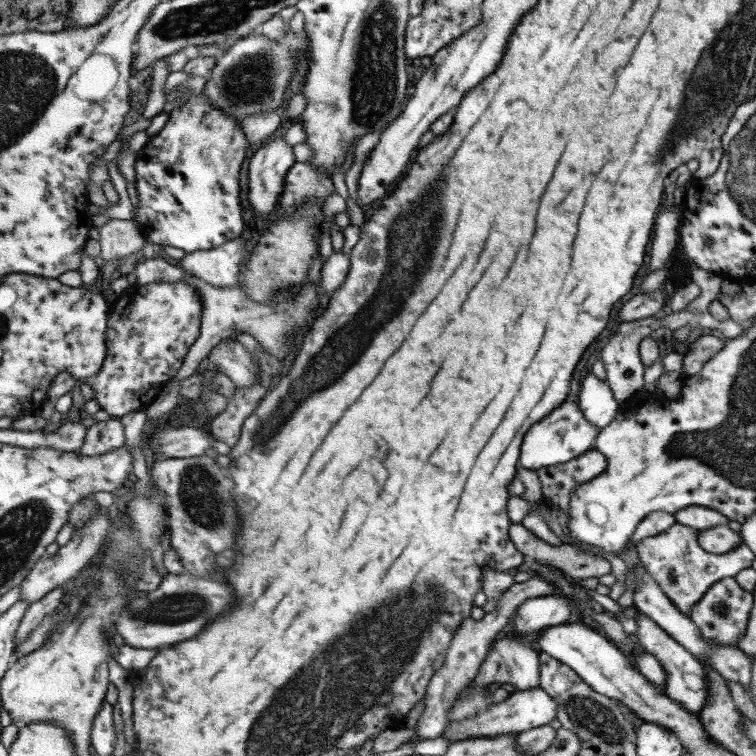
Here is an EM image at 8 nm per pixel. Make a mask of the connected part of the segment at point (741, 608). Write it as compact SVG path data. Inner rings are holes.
M727 577L712 585L690 609L690 618L702 632L703 638L719 646L737 647L744 637L754 602L753 591L744 590L734 577Z

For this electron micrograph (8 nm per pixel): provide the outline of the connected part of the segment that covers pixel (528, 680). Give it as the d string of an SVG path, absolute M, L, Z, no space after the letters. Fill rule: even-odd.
M502 638L494 643L490 649L486 662L480 669L480 674L475 678L476 688L489 686L490 684L509 683L517 688L517 691L534 690L542 686L542 659L541 651L533 642L512 638Z

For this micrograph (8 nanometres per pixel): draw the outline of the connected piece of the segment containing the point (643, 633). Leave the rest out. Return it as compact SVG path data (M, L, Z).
M644 612L638 613L638 630L636 635L640 641L640 649L646 654L650 654L660 660L660 666L664 668L666 674L666 694L671 699L675 699L683 707L697 713L704 708L710 696L710 677L706 675L702 663L687 648L682 646L676 639L672 639L668 632L662 630L658 622L648 618Z

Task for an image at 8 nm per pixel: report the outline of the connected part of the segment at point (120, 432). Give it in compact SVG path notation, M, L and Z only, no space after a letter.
M121 417L114 420L98 422L89 428L84 447L80 449L83 456L104 456L126 444L126 426Z

